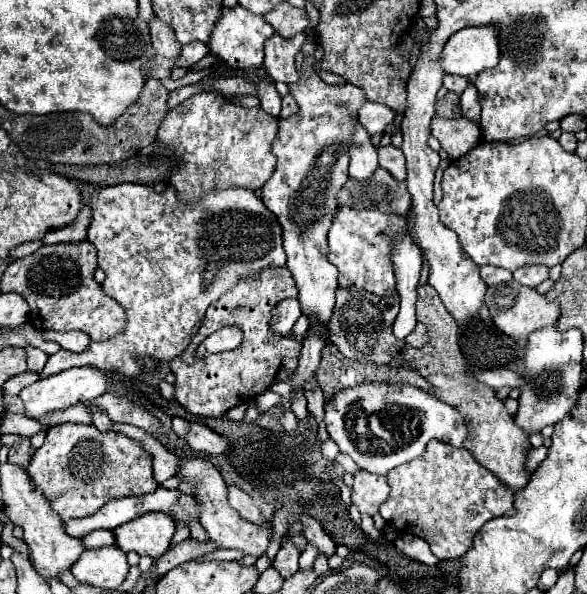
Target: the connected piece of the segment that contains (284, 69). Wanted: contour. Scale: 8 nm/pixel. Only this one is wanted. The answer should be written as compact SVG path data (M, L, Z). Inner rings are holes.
M274 33L266 41L264 69L268 71L272 81L282 81L282 83L288 83L288 85L298 81L298 71L296 71L294 59L296 59L298 51L302 49L304 39L306 39L304 33L298 33L290 39L284 39L278 33Z

